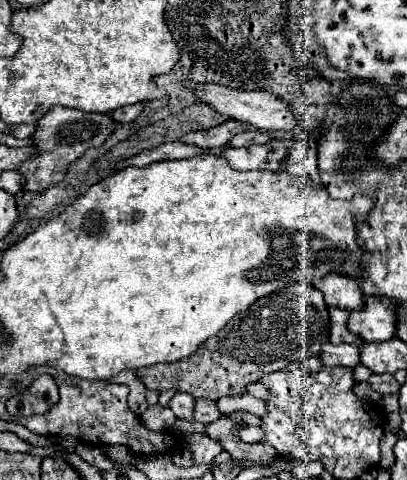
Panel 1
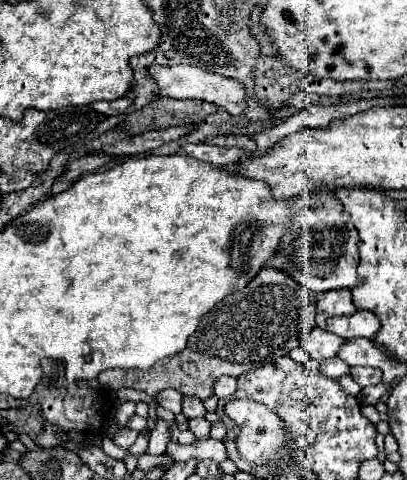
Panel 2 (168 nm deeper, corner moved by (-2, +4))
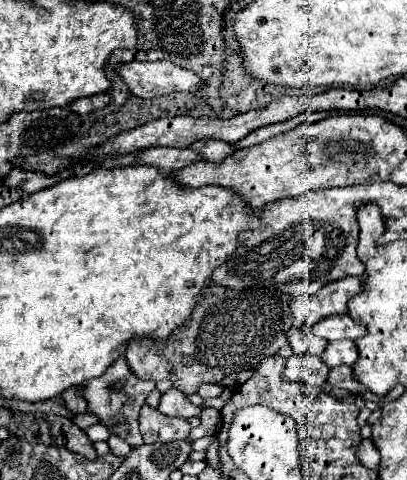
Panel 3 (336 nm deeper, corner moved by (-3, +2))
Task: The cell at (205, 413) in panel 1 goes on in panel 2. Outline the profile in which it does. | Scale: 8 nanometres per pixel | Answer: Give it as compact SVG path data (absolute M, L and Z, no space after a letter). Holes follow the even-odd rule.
M184 396L182 400L182 412L188 416L188 418L198 418L198 416L204 416L206 410L204 410L204 404L200 398L194 398L194 396Z

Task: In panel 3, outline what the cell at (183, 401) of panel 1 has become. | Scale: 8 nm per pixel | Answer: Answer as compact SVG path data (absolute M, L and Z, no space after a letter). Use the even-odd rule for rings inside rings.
M119 358L115 362L115 366L111 366L111 370L107 370L107 374L103 374L87 384L81 384L81 388L83 388L83 396L89 402L87 410L97 414L99 420L111 428L113 434L123 438L131 448L141 446L144 443L139 431L139 406L143 406L149 392L155 390L155 382L135 378L131 374L125 358Z

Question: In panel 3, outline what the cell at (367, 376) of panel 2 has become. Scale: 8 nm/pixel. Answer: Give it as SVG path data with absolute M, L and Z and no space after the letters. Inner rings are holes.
M337 366L337 368L331 368L331 374L329 374L329 380L327 380L331 386L335 388L343 388L343 390L349 390L353 394L359 394L359 392L365 392L367 388L357 380L355 372L351 366Z

